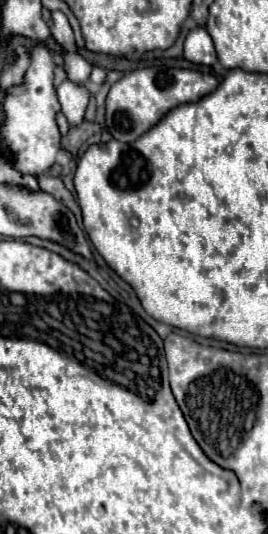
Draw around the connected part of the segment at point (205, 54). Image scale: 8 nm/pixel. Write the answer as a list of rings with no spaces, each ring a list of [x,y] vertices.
[[[195,27],[185,43],[183,43],[183,55],[189,63],[195,63],[195,65],[215,65],[217,63],[217,55],[215,55],[215,47],[213,47],[213,41],[211,37],[207,35],[205,27]]]

